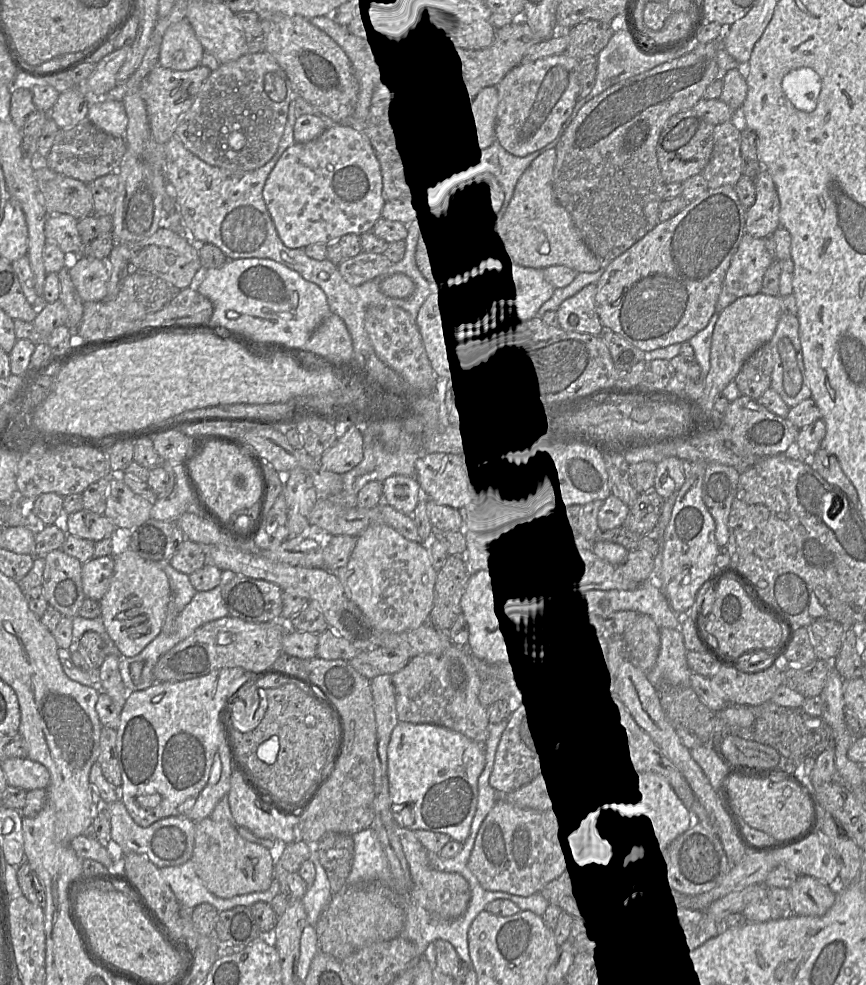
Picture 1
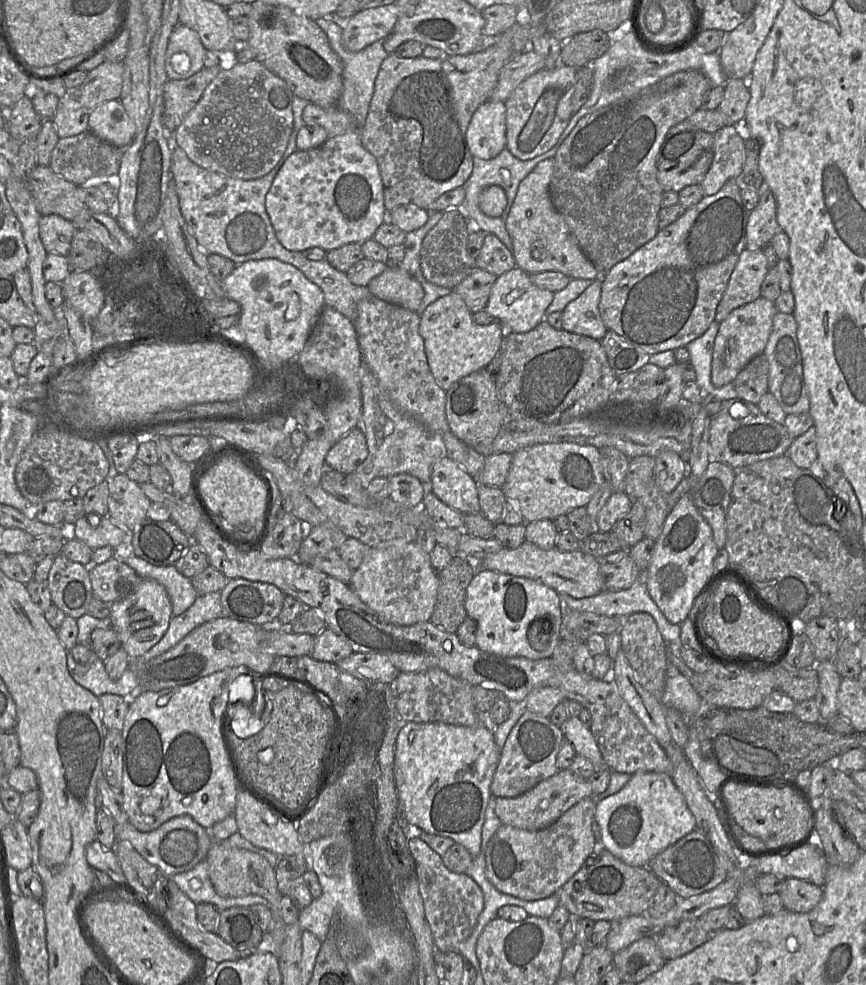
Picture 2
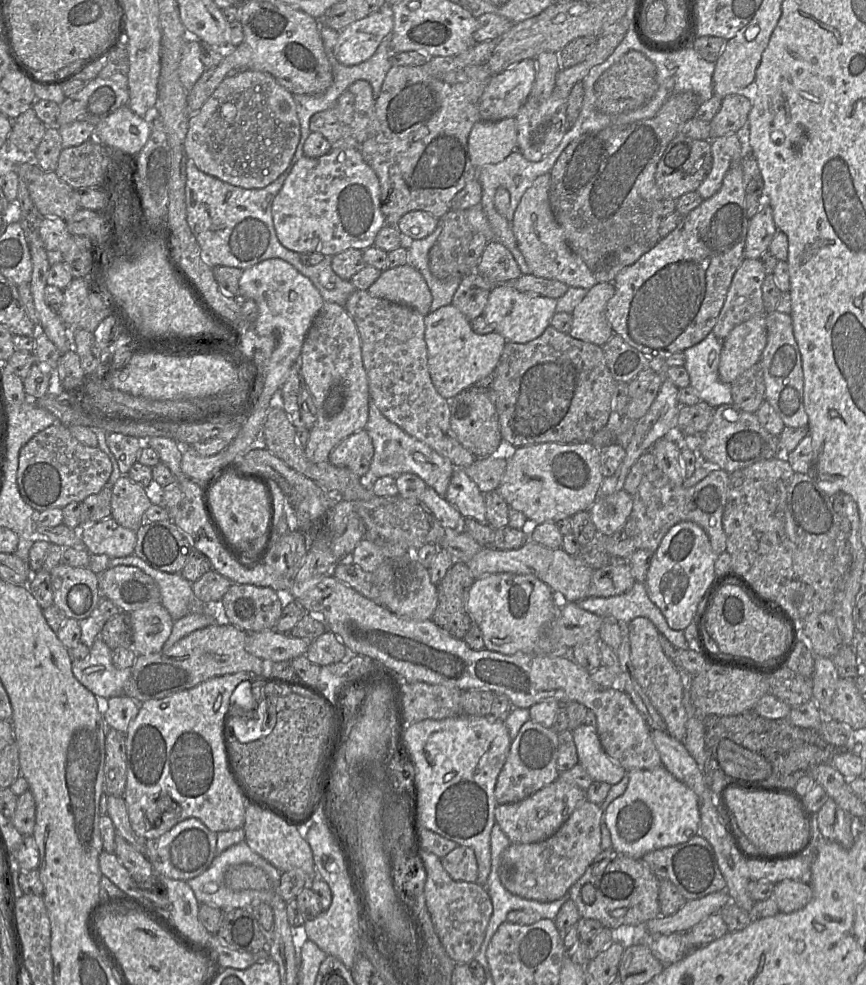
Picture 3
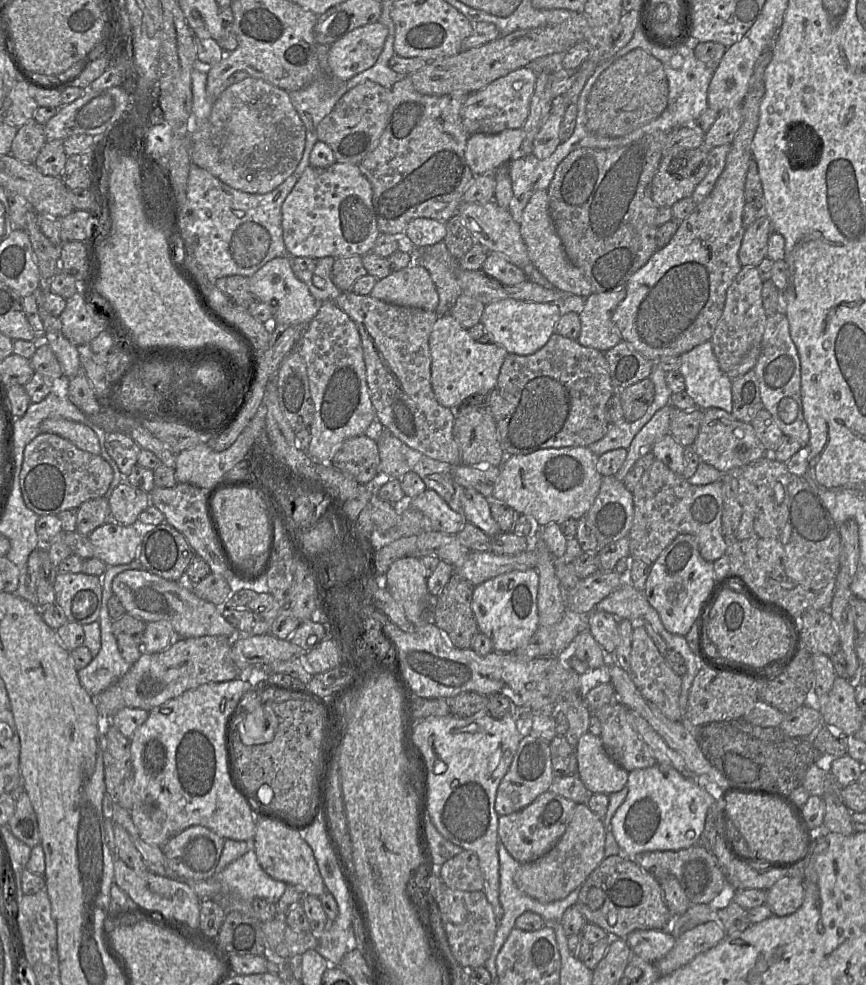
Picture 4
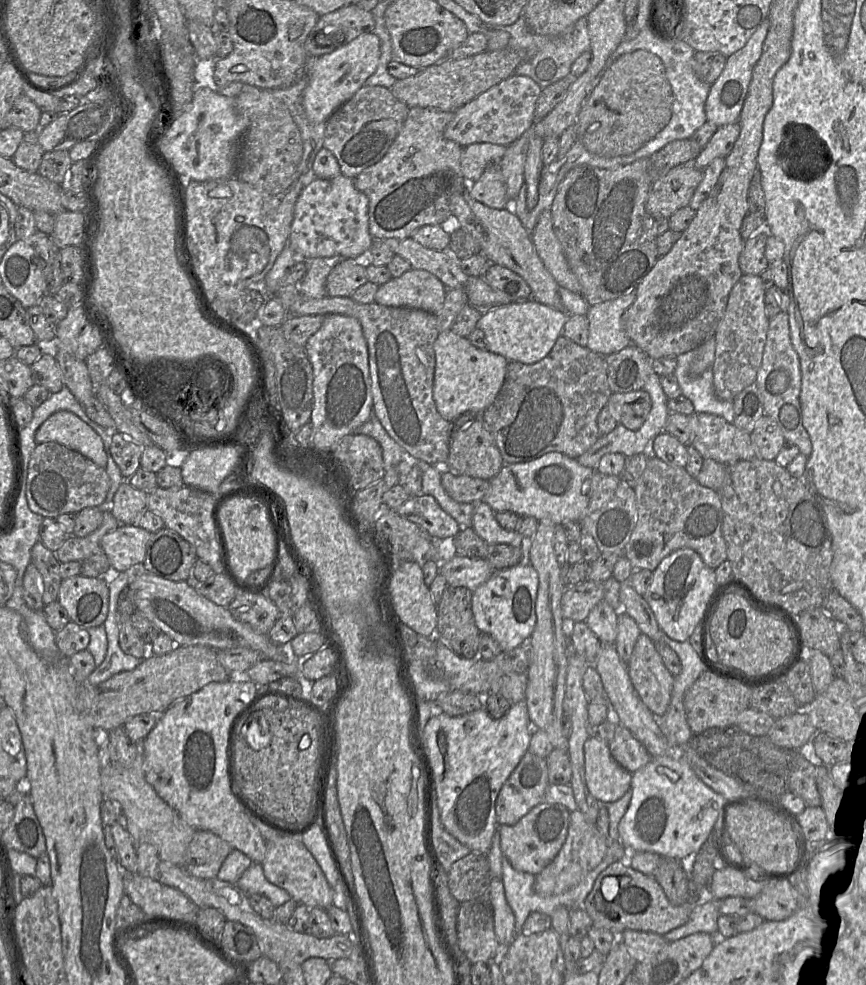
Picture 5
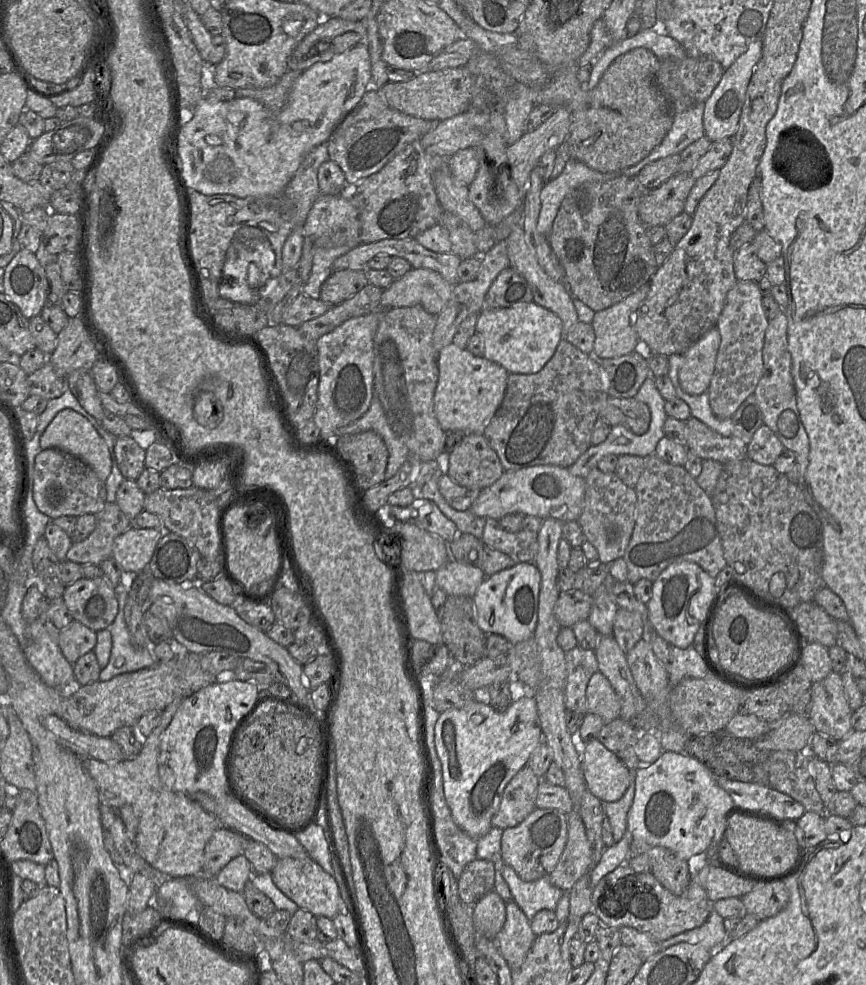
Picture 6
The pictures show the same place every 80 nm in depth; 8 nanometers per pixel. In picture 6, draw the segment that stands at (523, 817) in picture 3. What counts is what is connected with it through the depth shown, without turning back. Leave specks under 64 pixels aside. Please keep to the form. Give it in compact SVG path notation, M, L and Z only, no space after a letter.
M536 808L520 824L503 830L501 856L521 880L535 881L556 867L567 841L568 815L556 809Z

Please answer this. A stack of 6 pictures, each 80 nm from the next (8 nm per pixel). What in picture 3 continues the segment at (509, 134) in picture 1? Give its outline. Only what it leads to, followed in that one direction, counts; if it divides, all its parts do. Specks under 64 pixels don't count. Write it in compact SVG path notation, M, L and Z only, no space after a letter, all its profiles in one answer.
M557 92L544 102L527 102L515 116L517 125L517 150L529 161L538 162L551 153L561 142L568 130L566 116L567 102L570 93Z

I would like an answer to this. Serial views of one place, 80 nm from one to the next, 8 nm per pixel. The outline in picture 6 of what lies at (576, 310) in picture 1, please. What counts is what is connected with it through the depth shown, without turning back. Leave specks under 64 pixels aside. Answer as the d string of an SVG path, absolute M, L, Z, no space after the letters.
M649 283L622 301L595 312L591 325L595 333L595 358L617 358L637 351L646 351L634 329L634 316L647 297Z

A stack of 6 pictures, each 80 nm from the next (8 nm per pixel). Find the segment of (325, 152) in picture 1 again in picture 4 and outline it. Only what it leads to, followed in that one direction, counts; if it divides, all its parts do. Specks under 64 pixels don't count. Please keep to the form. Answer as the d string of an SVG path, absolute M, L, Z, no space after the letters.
M335 162L326 168L309 165L282 205L283 241L293 256L364 256L380 234L373 207L373 191L359 165Z

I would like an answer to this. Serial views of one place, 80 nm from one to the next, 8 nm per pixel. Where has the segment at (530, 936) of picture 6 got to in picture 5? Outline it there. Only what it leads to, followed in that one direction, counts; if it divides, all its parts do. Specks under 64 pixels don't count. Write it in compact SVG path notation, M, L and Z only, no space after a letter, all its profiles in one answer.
M491 878L488 898L494 914L494 930L498 943L509 946L517 936L515 916L507 903L501 879Z

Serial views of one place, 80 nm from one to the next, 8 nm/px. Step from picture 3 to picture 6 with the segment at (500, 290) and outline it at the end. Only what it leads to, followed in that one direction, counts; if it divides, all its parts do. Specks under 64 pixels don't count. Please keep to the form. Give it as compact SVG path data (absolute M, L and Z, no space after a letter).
M535 302L519 303L507 308L483 308L476 322L476 333L483 341L483 357L505 368L509 373L535 374L551 359L563 338L562 320L552 311Z

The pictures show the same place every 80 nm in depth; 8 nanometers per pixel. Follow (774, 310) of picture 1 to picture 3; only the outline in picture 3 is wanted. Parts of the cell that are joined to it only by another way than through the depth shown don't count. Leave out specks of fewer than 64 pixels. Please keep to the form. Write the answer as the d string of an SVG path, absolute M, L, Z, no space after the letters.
M760 315L737 325L723 340L718 367L719 379L732 384L738 376L760 361L767 342L766 315Z

